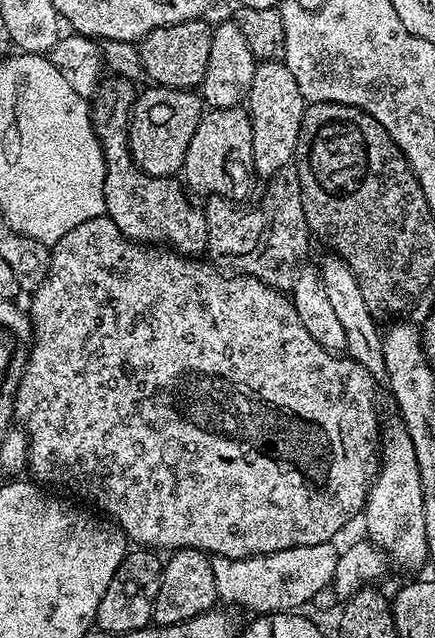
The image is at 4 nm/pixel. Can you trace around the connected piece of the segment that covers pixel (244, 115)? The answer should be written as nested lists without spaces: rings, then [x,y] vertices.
[[[243,105],[222,108],[212,108],[200,119],[198,128],[194,128],[194,137],[190,140],[190,148],[186,148],[186,160],[182,171],[182,182],[193,195],[204,194],[203,196],[223,196],[231,198],[233,202],[240,204],[252,190],[252,145],[254,144],[254,132],[252,121],[247,109]]]

